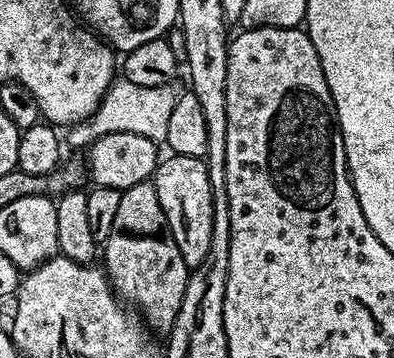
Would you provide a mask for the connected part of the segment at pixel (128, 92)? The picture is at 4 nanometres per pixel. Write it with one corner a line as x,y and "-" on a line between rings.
125,78
113,82
96,112
67,132
67,142
69,139
74,146
84,149
106,133
142,133
142,137
150,137
157,145
163,144
166,140
166,129
170,125
170,112
178,98
178,91
174,88
172,85
143,87
134,85

